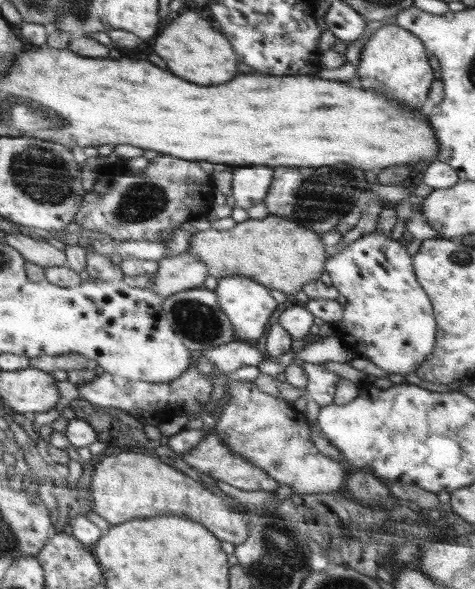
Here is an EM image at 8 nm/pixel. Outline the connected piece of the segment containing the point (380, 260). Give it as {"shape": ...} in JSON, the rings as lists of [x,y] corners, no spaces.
{"shape":[[[369,233],[328,257],[325,270],[333,281],[332,286],[346,301],[343,317],[335,322],[334,332],[342,346],[355,357],[369,359],[385,372],[401,375],[415,372],[435,348],[437,321],[431,300],[418,281],[413,256],[407,252],[406,242],[398,241],[389,233]]]}

